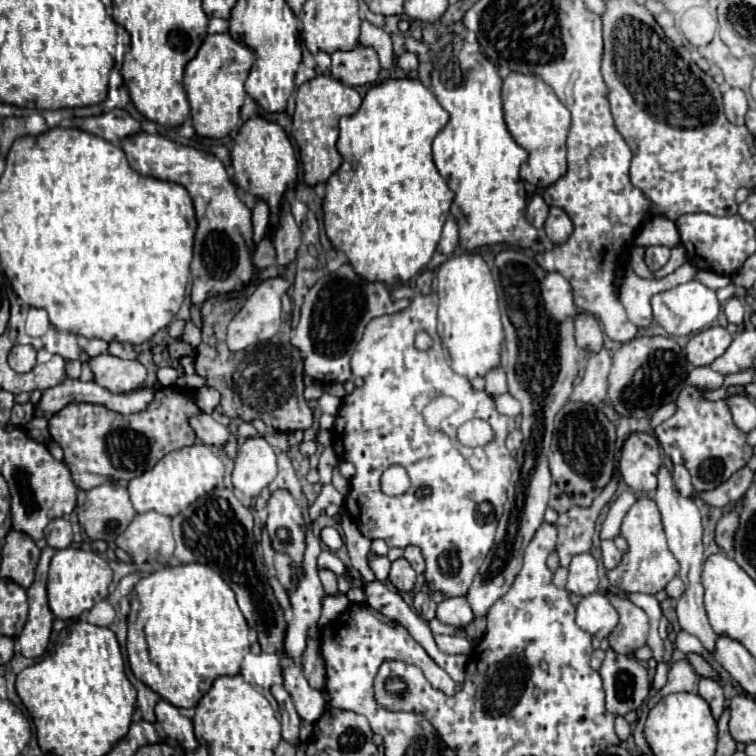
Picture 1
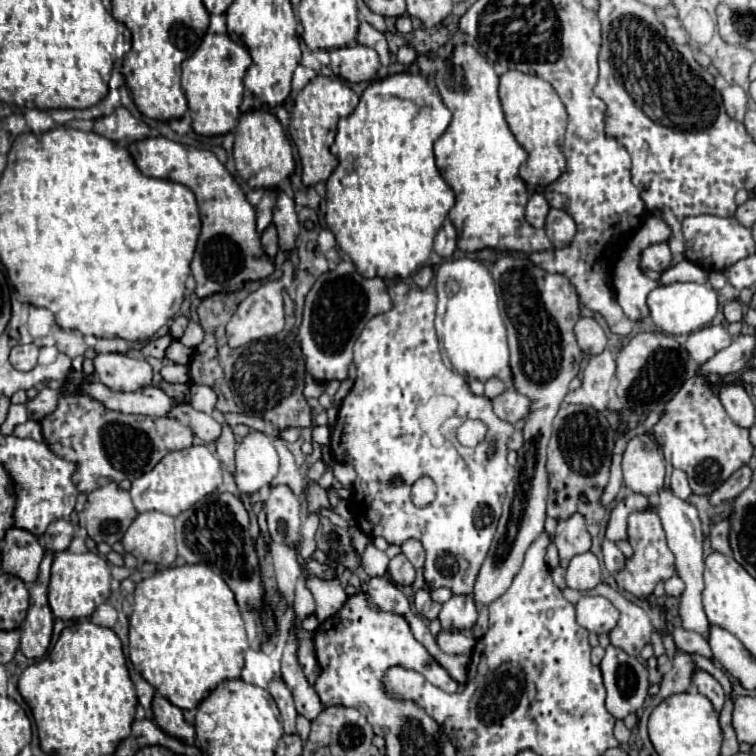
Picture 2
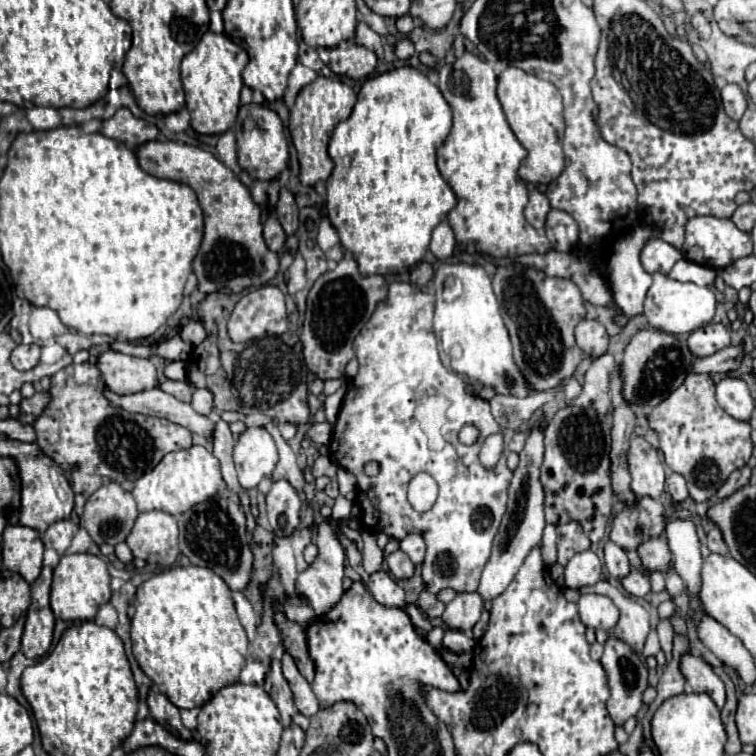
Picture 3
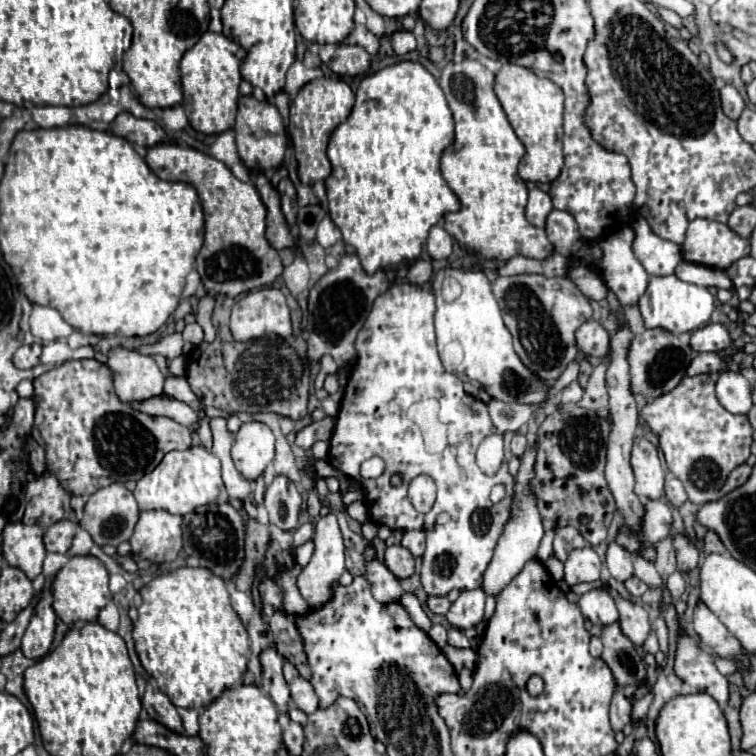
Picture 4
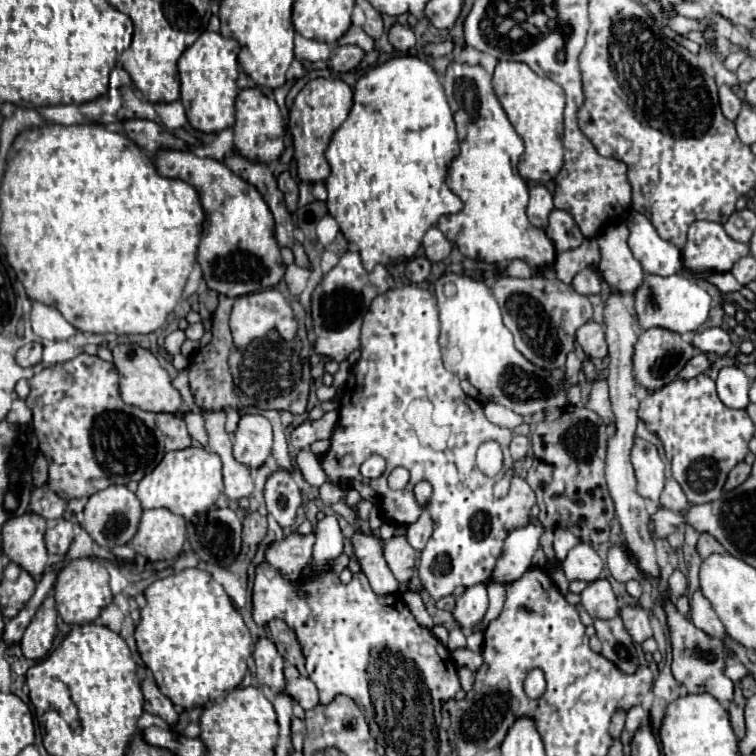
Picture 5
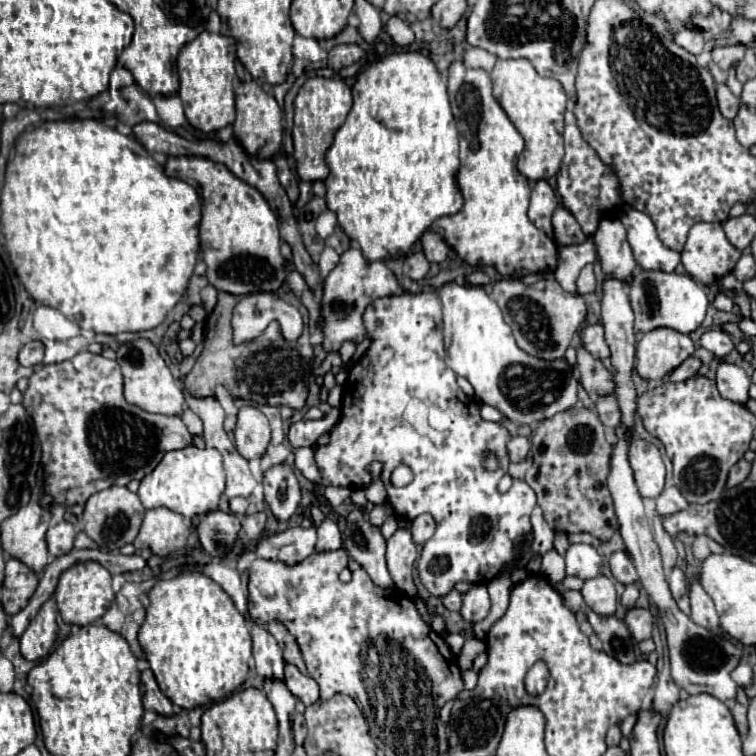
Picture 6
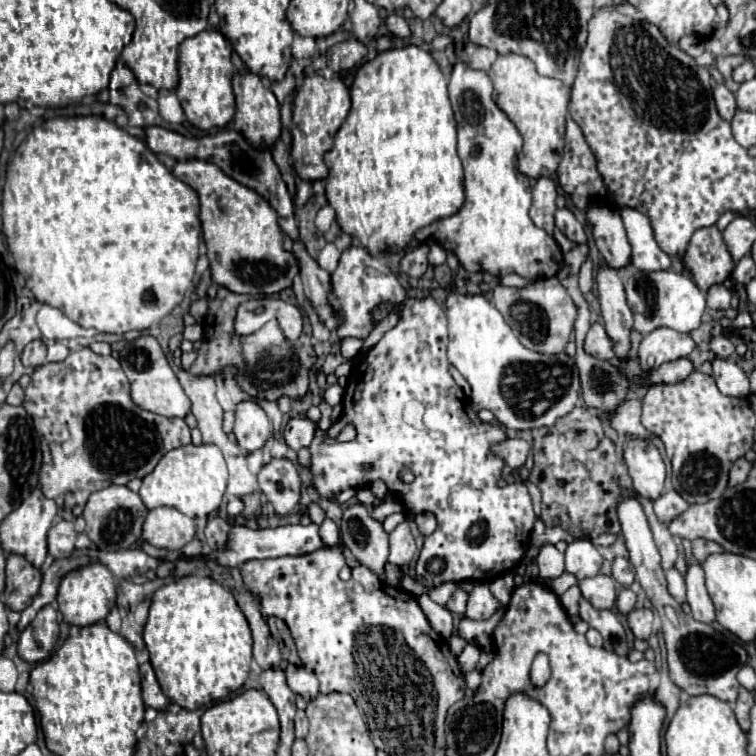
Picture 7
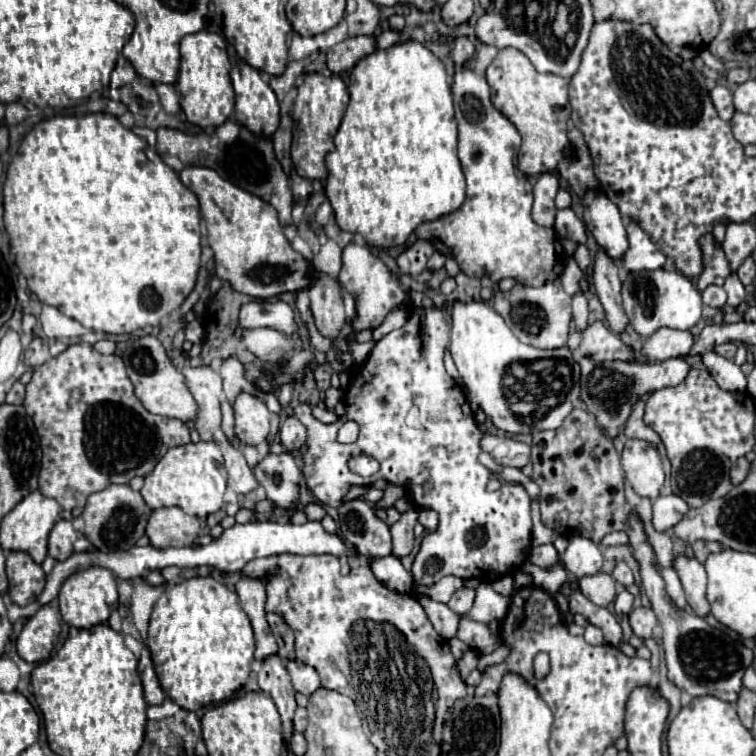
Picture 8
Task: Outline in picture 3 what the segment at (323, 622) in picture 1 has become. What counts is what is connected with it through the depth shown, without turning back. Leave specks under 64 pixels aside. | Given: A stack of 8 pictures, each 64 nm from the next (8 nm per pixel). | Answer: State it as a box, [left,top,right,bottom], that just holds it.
[298,522,344,616]

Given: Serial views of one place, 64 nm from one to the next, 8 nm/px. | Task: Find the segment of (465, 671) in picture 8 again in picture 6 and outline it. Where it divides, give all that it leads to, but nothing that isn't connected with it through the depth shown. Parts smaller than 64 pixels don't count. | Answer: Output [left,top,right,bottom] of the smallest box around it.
[458,636,486,670]

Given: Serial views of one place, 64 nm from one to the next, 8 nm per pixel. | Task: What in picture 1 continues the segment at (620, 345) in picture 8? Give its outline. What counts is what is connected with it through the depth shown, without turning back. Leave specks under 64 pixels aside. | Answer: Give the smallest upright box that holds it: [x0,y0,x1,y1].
[574,314,602,352]

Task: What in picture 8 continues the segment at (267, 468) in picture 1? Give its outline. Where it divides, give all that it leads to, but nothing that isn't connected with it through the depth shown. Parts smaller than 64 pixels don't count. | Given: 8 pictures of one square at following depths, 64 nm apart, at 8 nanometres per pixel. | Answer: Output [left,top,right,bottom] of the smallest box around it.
[234,394,270,446]

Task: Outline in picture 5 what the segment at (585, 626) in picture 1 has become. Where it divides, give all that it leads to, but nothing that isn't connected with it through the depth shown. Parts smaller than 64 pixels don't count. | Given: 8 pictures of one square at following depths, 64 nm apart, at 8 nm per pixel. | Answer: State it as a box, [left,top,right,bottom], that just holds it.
[582,580,618,620]

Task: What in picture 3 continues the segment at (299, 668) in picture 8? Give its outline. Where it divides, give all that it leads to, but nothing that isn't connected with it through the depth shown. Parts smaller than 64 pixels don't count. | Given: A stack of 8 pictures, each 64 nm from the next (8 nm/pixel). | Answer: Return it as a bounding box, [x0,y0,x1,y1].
[282,654,320,718]

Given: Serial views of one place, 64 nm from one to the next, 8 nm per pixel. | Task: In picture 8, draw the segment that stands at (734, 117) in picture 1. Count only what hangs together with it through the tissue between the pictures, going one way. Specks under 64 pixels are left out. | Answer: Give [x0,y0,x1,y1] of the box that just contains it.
[710,84,734,120]

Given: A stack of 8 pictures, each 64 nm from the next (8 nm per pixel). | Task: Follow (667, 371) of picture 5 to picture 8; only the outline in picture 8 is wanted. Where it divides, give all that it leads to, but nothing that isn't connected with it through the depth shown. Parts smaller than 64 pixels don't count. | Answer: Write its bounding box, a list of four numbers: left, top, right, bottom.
[642,328,694,362]

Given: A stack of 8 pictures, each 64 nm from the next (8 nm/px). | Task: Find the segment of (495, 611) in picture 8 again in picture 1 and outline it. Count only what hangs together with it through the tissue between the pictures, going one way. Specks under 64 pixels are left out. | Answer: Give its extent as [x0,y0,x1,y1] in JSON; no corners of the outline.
[436,596,474,628]

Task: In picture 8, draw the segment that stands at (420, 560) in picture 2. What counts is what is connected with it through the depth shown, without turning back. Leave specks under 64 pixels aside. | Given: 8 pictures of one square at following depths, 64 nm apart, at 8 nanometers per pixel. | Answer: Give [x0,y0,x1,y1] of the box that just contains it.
[418,510,438,532]

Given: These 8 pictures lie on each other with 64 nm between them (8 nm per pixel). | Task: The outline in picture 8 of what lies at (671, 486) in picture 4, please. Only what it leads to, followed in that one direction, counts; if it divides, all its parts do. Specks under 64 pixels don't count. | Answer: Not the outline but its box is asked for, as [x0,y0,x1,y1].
[652,494,688,532]

